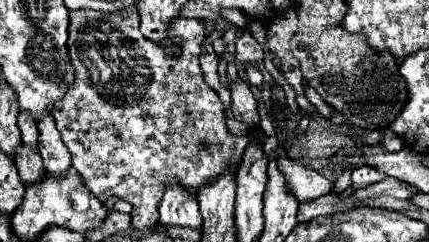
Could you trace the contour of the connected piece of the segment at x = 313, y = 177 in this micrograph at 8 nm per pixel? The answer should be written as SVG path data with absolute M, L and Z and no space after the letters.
M258 103L260 115L262 115L262 131L268 135L268 139L264 141L264 151L270 155L276 155L278 161L278 169L282 169L282 175L286 177L286 185L290 185L290 191L296 195L298 201L312 201L320 195L326 195L332 189L332 181L326 179L324 175L320 175L314 169L304 167L302 163L294 161L288 157L286 149L280 145L272 119L266 115L266 105Z

